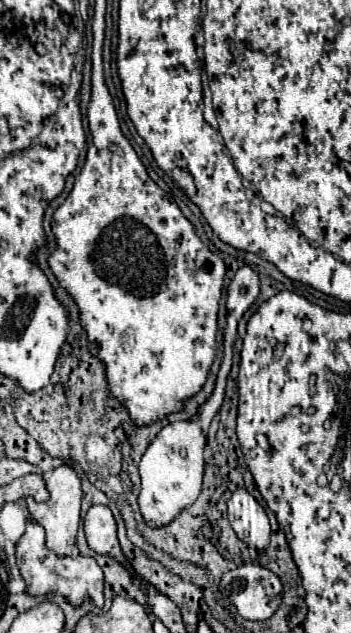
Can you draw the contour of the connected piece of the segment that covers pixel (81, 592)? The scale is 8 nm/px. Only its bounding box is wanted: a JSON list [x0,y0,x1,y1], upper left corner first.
[16,522,104,608]

